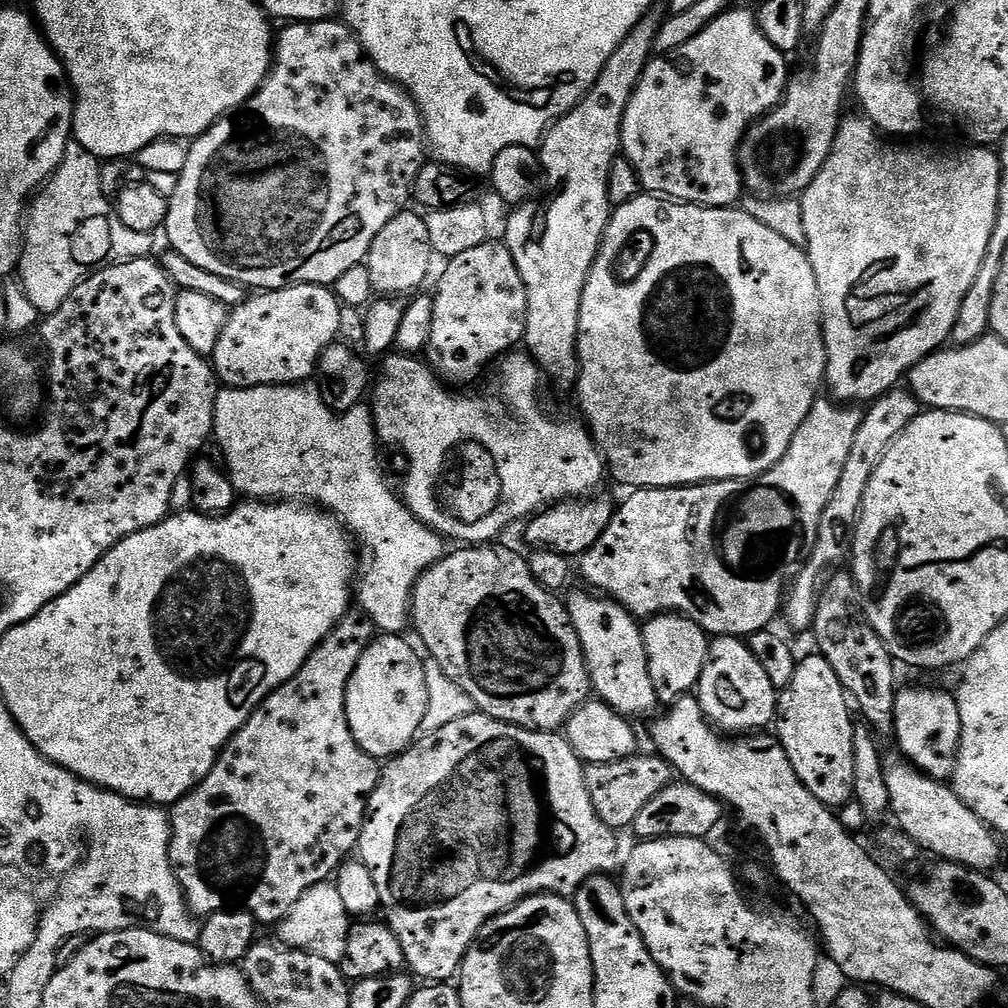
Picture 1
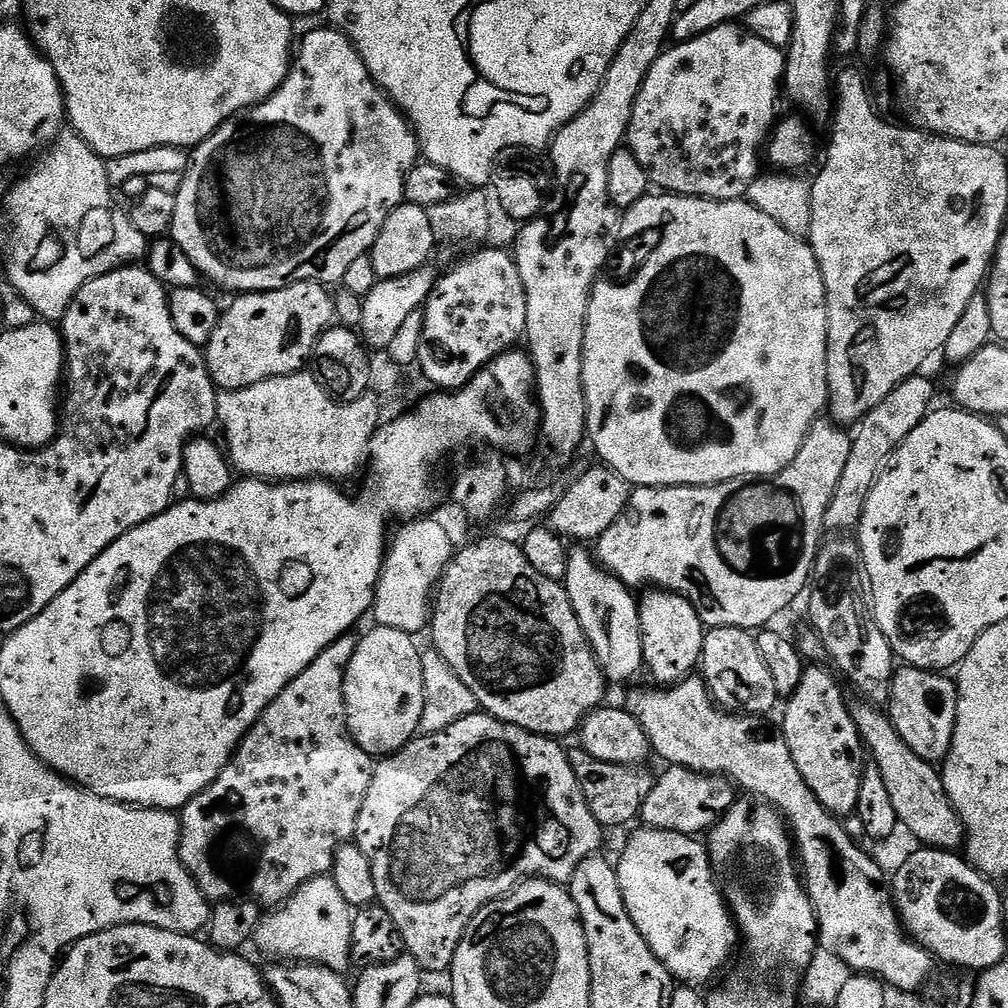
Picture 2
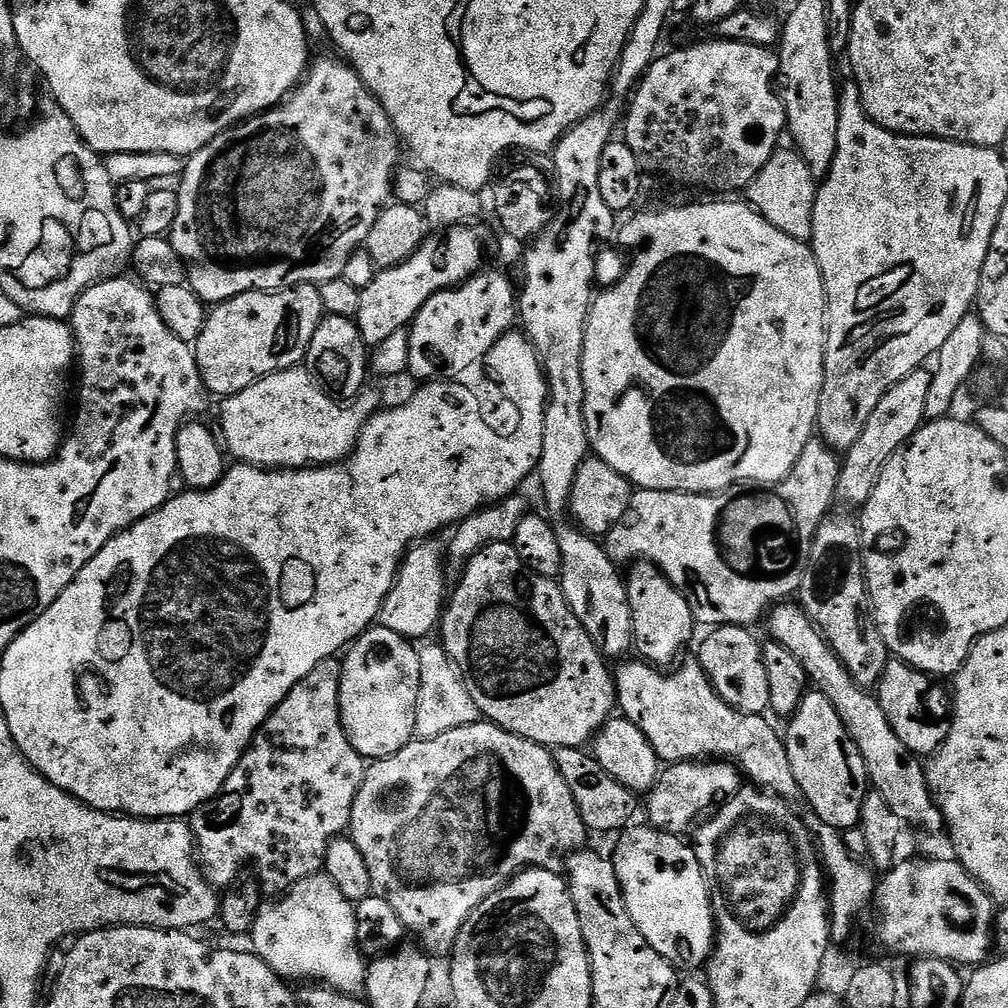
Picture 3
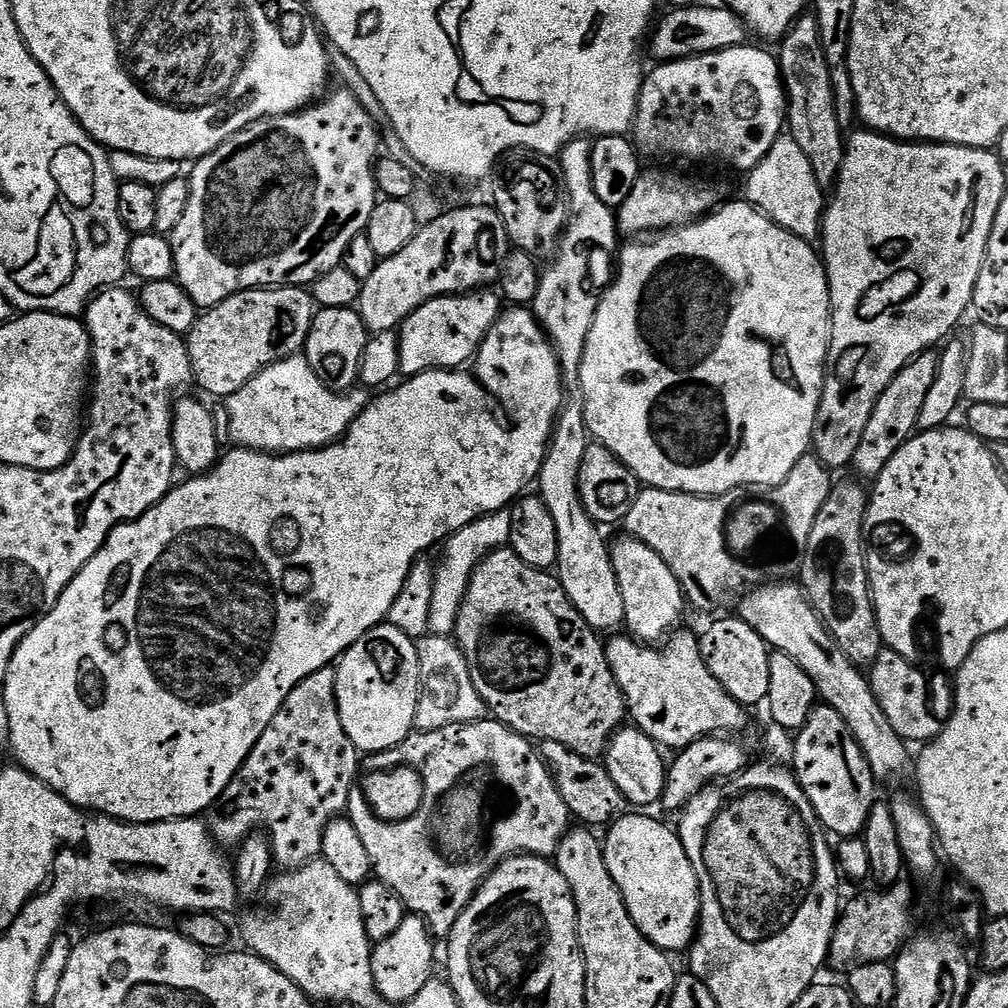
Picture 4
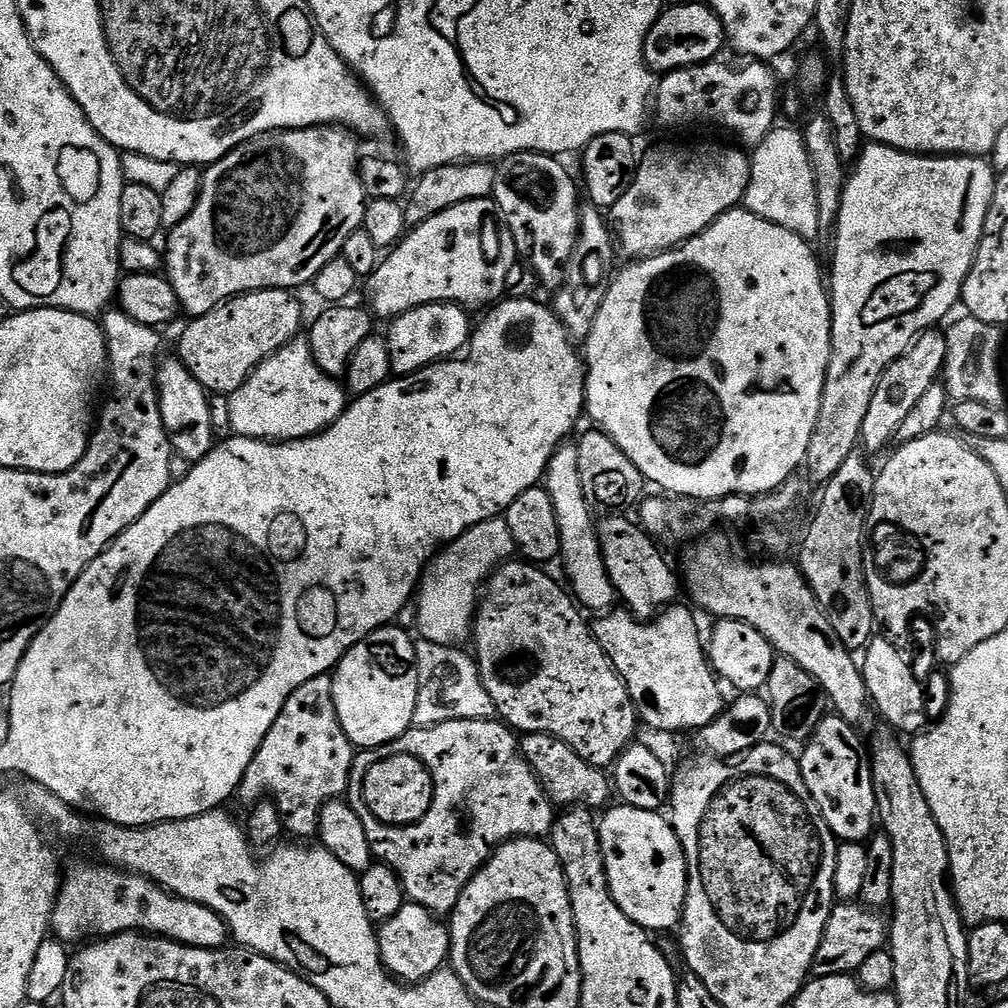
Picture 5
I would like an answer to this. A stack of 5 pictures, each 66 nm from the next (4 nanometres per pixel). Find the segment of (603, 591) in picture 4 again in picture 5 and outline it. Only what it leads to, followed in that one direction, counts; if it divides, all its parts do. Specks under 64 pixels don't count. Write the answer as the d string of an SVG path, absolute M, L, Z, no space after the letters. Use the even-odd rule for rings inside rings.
M575 443L561 444L550 458L546 487L550 494L550 502L554 502L554 515L558 518L558 560L559 563L564 563L571 595L581 609L589 613L596 612L595 614L607 613L615 605L612 603L617 603L618 597L616 587L610 582L606 562L602 558L598 520L597 517L592 517L593 505L586 498L586 490L582 490L582 473L578 470L578 450Z

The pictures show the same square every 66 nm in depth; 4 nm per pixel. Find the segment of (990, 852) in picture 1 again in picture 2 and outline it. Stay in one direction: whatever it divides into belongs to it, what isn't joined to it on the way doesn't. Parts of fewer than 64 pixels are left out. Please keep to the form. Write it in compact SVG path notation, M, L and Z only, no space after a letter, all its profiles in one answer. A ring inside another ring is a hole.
M863 702L853 703L850 711L871 763L878 766L878 774L886 781L886 791L890 793L890 802L894 802L903 831L905 828L914 839L920 840L916 842L929 848L959 849L959 844L961 847L966 840L964 824L946 794L941 773L902 742L887 711Z

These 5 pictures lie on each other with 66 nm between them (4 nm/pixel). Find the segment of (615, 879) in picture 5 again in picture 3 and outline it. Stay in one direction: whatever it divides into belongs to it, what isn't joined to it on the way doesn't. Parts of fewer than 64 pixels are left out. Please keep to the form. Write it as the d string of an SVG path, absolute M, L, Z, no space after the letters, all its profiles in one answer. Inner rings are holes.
M651 826L636 827L629 827L619 833L616 853L610 856L616 867L620 889L624 892L626 910L634 926L638 926L642 938L646 938L646 942L650 942L650 946L654 946L654 950L658 950L658 954L662 954L662 958L674 966L683 969L707 965L716 943L716 917L712 914L712 893L708 879L704 877L695 847L691 843L683 844L679 835L661 832Z

